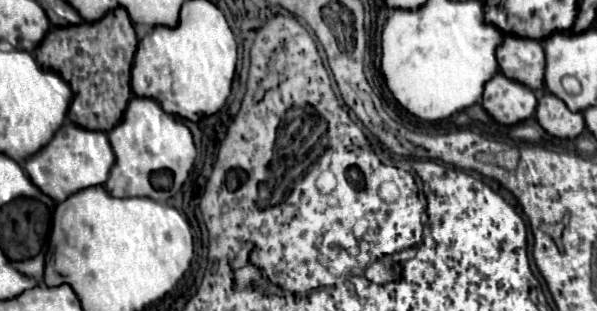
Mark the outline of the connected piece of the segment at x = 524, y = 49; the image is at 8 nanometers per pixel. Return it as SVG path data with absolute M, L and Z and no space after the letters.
M504 36L504 44L496 52L500 70L532 90L544 88L544 48L538 40L520 36Z

